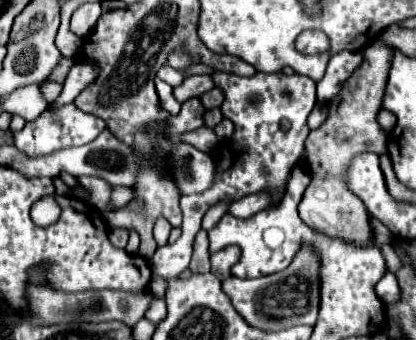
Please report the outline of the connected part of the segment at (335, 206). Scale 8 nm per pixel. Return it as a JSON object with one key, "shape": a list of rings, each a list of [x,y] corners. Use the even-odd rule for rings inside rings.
{"shape":[[[375,41],[363,49],[363,63],[343,83],[343,89],[327,105],[327,119],[321,127],[313,129],[305,141],[305,161],[311,171],[311,183],[299,203],[301,219],[327,237],[351,241],[351,245],[373,245],[371,215],[365,203],[347,189],[345,173],[351,157],[365,151],[387,151],[387,137],[377,123],[381,99],[387,85],[391,47]]]}

